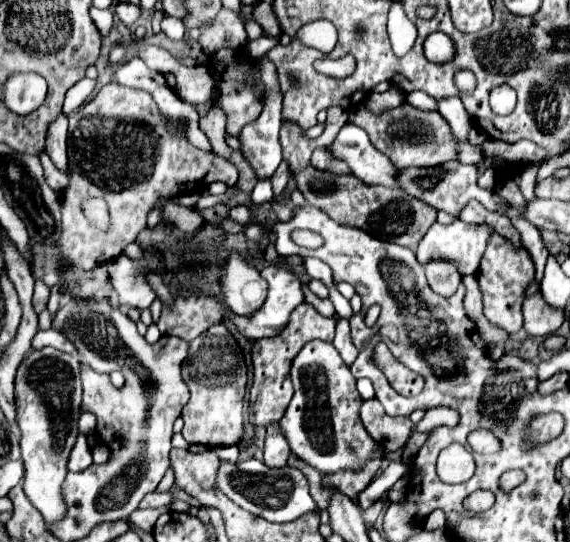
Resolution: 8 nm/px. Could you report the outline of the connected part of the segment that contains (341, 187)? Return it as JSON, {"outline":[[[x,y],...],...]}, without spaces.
{"outline":[[[335,106],[327,109],[327,119],[325,129],[321,136],[316,139],[309,139],[303,136],[303,128],[291,120],[283,120],[281,124],[281,146],[283,146],[283,158],[289,162],[291,172],[295,174],[297,188],[303,190],[305,200],[319,208],[325,210],[335,222],[361,228],[365,232],[377,232],[375,236],[399,246],[415,248],[431,224],[437,218],[437,210],[431,208],[425,202],[419,202],[411,198],[407,192],[401,192],[399,188],[385,188],[379,184],[365,184],[357,180],[353,174],[337,176],[331,172],[321,172],[311,168],[310,159],[315,147],[328,147],[335,140],[341,127],[348,122],[348,113],[342,108]]]}

